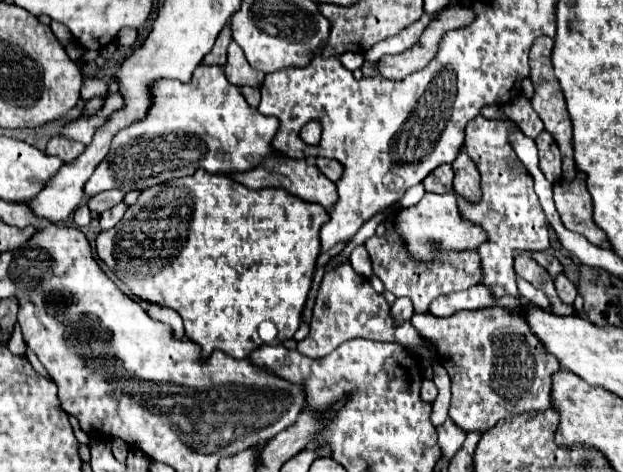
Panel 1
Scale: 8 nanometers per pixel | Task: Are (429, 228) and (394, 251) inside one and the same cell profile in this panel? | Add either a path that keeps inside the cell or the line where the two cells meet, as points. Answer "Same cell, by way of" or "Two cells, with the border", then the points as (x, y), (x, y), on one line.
Two cells, with the border (390, 226), (402, 239), (402, 244), (405, 244), (409, 253), (412, 253), (418, 260), (430, 260), (438, 252), (475, 250)

